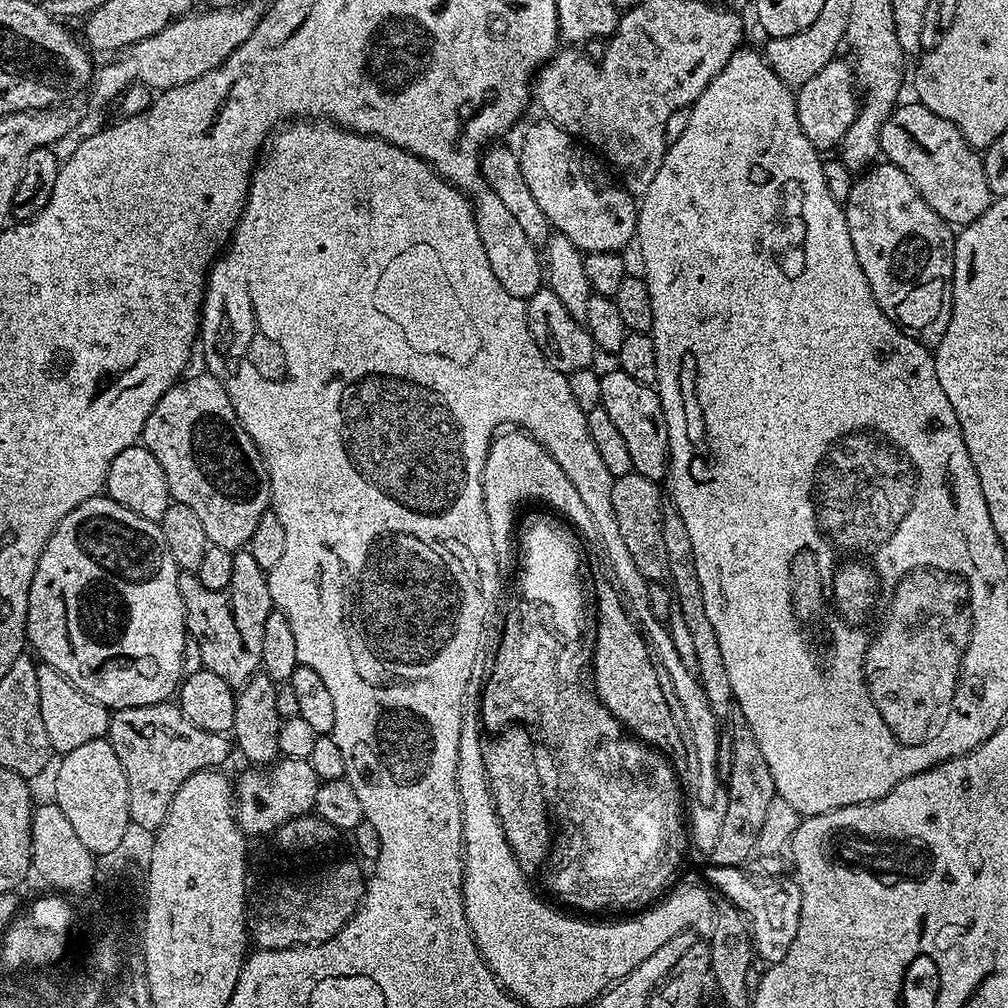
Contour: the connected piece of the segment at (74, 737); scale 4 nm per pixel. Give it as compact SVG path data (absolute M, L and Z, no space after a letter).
M37 663L38 670L38 702L42 706L42 723L46 730L46 738L50 738L53 753L63 754L70 750L78 750L86 742L103 740L108 734L109 709L104 708L94 698L82 694L78 686L74 686L58 670L49 664Z

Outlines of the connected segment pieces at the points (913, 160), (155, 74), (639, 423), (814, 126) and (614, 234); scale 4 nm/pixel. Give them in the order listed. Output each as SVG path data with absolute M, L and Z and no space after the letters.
M919 102L911 103L901 103L886 118L880 135L883 159L898 166L914 182L914 190L922 194L926 206L947 224L963 226L974 222L994 199L986 182L983 155L968 145L954 122L938 118L934 110L926 110Z
M244 4L241 8L216 8L213 12L193 11L173 20L158 34L137 44L130 44L115 57L113 64L104 64L92 73L90 93L96 104L108 104L120 96L131 84L145 84L148 88L163 90L173 88L194 78L202 78L210 70L220 68L258 26L262 8L256 4Z
M619 370L608 373L605 371L600 381L602 382L600 407L606 410L606 414L610 414L614 426L618 426L622 439L626 441L633 472L637 472L642 478L663 481L668 474L668 431L660 395L655 387L634 382L630 374Z
M843 58L831 60L810 82L806 82L795 93L798 110L798 126L802 126L802 134L810 138L810 142L818 150L835 149L840 140L850 130L858 111L858 85L854 79L854 68Z
M539 119L525 130L524 141L521 142L520 148L518 147L518 155L522 166L522 178L526 178L530 194L538 198L542 214L546 214L549 224L559 235L570 238L570 242L574 242L574 246L585 254L624 250L627 244L633 243L636 234L638 204L632 193L614 182L613 173L583 143L578 142L577 137L559 128L552 120Z

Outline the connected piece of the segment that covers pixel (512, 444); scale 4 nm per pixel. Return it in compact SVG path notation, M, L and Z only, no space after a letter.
M508 430L493 439L488 447L488 457L482 474L482 494L486 502L486 518L490 518L490 538L494 538L494 554L501 577L508 578L513 575L514 525L518 520L516 507L527 500L541 500L544 503L541 505L563 517L581 536L596 536L594 518L590 510L586 510L586 502L582 502L582 494L578 494L574 482L566 478L566 470L562 470L556 459L523 430Z

